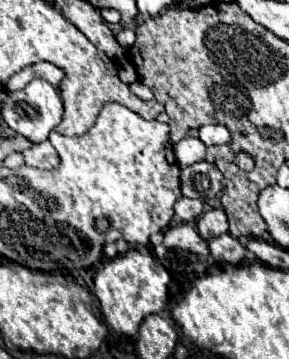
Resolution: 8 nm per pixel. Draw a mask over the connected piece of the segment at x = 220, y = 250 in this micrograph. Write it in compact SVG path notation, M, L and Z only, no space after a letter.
M221 234L221 236L211 238L209 248L217 262L229 262L229 264L239 264L247 254L247 250L241 246L241 242L237 238L233 238L231 234Z

